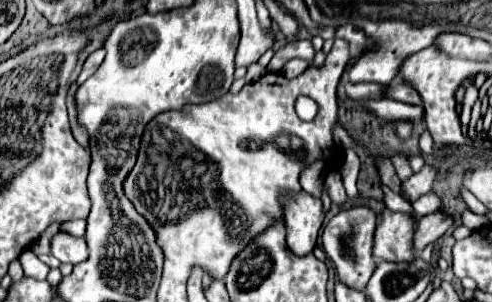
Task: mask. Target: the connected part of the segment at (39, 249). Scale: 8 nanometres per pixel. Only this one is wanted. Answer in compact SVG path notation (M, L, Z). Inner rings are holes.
M50 226L50 230L46 230L46 234L42 234L42 238L38 238L38 242L34 242L32 246L32 252L36 256L42 256L42 254L50 254L50 238L58 232L58 226Z

